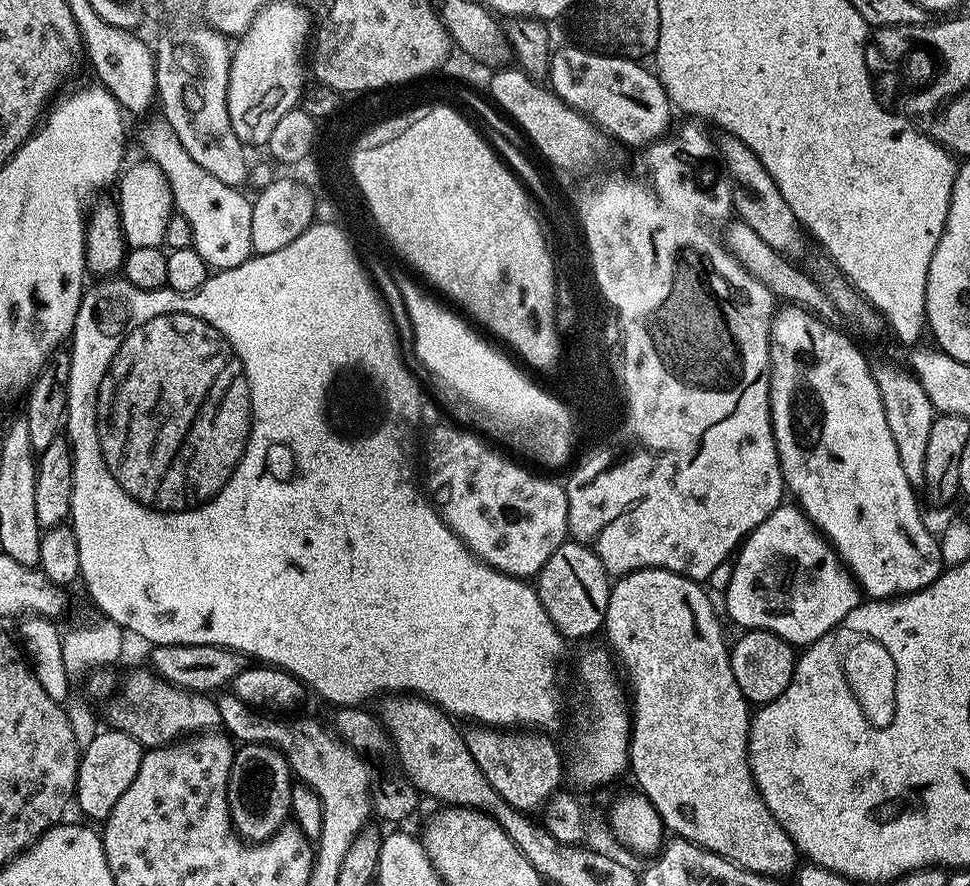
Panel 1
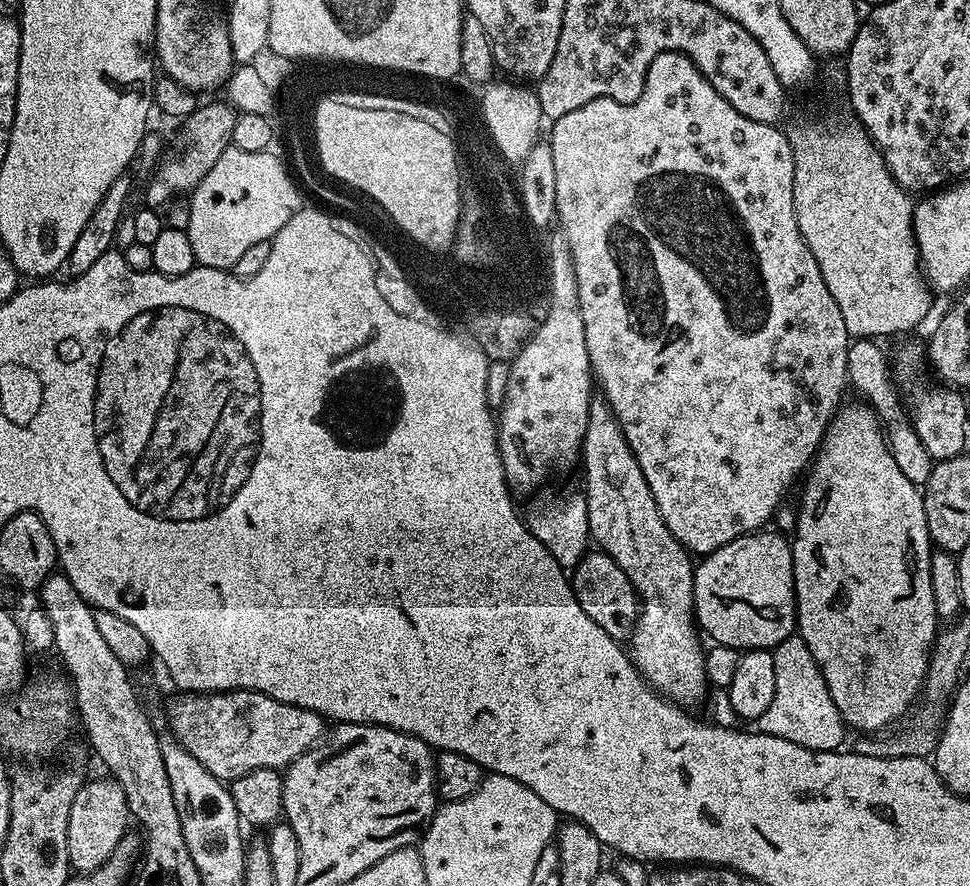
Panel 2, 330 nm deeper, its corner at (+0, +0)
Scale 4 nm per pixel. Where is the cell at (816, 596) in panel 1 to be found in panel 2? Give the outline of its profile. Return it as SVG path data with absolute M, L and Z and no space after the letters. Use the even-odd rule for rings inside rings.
M761 530L739 536L734 542L730 542L728 547L707 553L701 559L704 561L695 565L692 593L696 603L696 623L707 639L709 636L709 641L737 650L771 650L797 631L792 546L787 535L776 530L768 531Z

